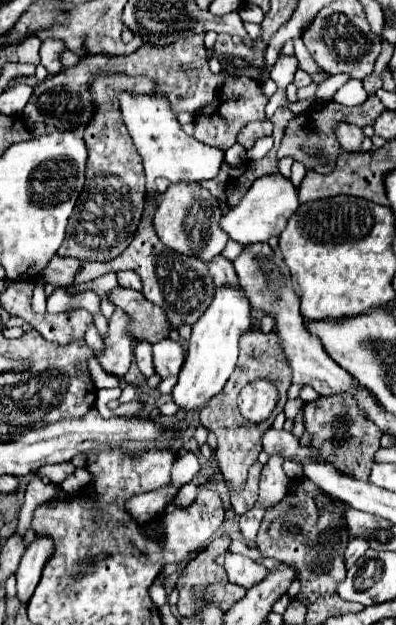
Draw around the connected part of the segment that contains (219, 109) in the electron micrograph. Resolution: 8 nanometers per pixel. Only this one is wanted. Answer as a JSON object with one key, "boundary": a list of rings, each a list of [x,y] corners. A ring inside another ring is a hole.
{"boundary":[[[226,75],[224,83],[218,87],[216,97],[212,103],[206,103],[196,115],[194,115],[194,137],[206,145],[218,147],[226,151],[236,143],[238,131],[252,123],[252,121],[266,121],[266,103],[268,97],[262,93],[262,87],[254,79],[236,79],[232,75]]]}

